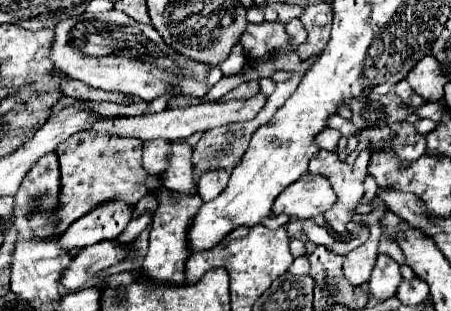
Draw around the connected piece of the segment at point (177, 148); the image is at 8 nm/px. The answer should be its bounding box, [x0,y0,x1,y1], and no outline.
[161,141,197,193]

